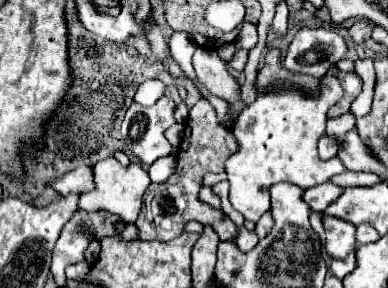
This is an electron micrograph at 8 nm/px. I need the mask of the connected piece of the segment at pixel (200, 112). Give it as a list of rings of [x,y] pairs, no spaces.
[[[200,99],[190,109],[182,141],[184,141],[184,145],[188,145],[188,148],[180,148],[180,151],[187,152],[184,155],[184,165],[180,165],[178,171],[174,171],[172,179],[168,177],[164,183],[150,183],[142,197],[142,209],[134,223],[138,229],[138,239],[170,241],[172,237],[178,237],[178,233],[172,235],[172,225],[184,227],[188,221],[198,221],[202,225],[210,225],[218,233],[220,241],[230,241],[236,235],[236,225],[228,217],[224,217],[220,209],[212,209],[210,205],[198,201],[198,191],[202,185],[204,171],[224,172],[224,161],[238,147],[237,143],[234,143],[234,135],[230,129],[220,125],[220,121],[216,119],[214,107],[206,99]]]

